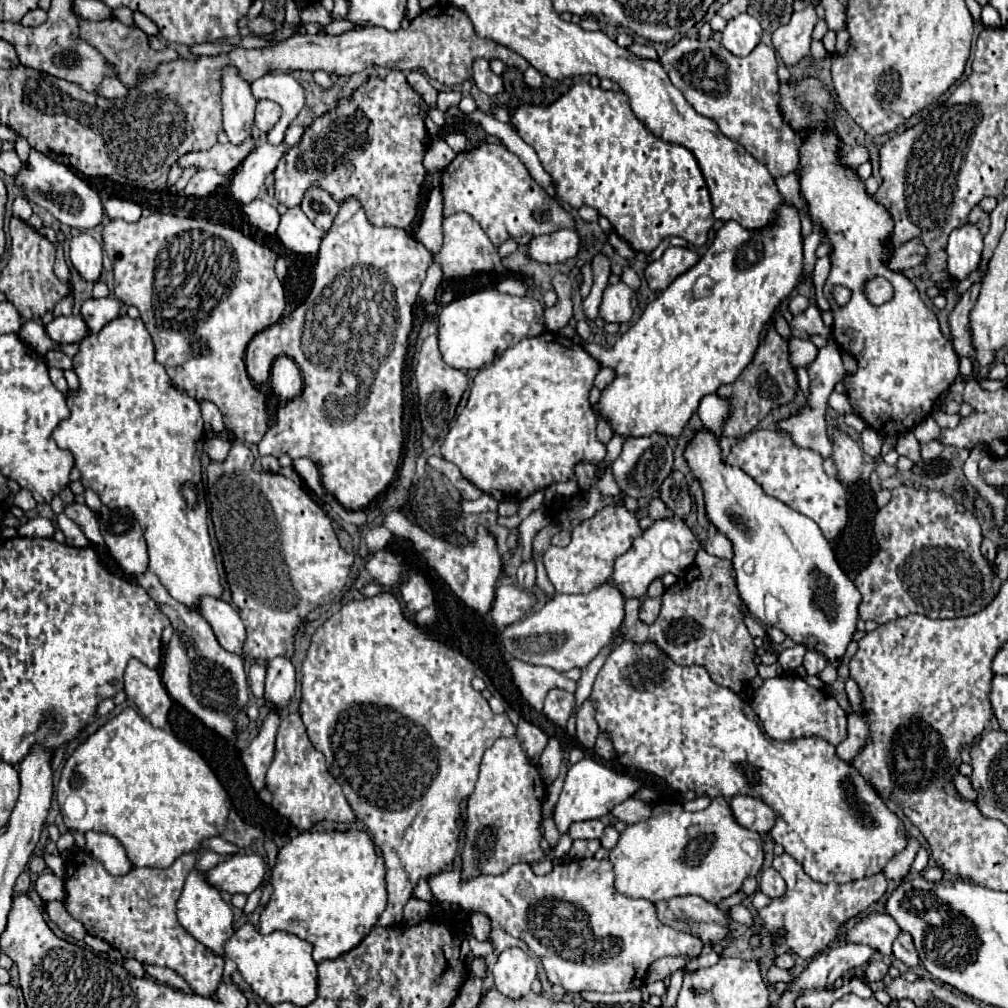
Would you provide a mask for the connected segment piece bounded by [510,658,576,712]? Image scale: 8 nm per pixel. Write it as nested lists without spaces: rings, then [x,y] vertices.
[[[514,658],[514,660],[510,660],[510,670],[512,670],[512,678],[514,678],[514,684],[518,686],[520,694],[538,712],[542,710],[542,704],[544,704],[544,698],[546,698],[550,686],[558,686],[568,692],[576,690],[576,680],[570,680],[548,666],[536,666],[536,664],[528,664],[524,660]]]

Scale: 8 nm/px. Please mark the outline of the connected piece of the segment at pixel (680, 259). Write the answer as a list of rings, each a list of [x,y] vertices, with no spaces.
[[[670,246],[660,260],[650,262],[644,270],[644,276],[648,280],[650,290],[654,292],[662,292],[666,290],[666,286],[670,282],[674,282],[674,278],[678,278],[680,274],[684,274],[686,270],[690,270],[694,264],[698,262],[698,254],[690,248],[676,248]]]

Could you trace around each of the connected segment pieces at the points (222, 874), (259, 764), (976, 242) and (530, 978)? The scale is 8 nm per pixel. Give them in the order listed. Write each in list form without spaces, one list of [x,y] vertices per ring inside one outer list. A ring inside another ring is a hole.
[[[234,854],[228,862],[218,864],[208,872],[208,882],[230,894],[250,894],[266,874],[266,862],[260,854]]]
[[[268,712],[258,736],[252,740],[252,744],[242,752],[242,762],[246,766],[248,778],[252,782],[252,788],[260,792],[264,788],[266,770],[274,758],[274,740],[276,740],[279,728],[279,718],[276,713]]]
[[[964,224],[962,228],[956,228],[950,234],[946,244],[946,268],[956,282],[966,280],[978,268],[982,248],[982,234],[976,226]]]
[[[520,948],[504,950],[494,968],[496,988],[508,998],[520,998],[530,992],[530,984],[536,980],[536,962],[530,954]]]

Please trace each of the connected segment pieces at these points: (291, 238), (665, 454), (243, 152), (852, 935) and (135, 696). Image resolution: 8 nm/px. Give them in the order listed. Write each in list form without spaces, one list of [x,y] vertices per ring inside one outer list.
[[[300,206],[290,208],[282,218],[278,226],[278,238],[286,248],[290,248],[296,254],[314,256],[318,254],[320,242],[324,238],[324,232],[318,230],[308,216],[302,212]]]
[[[650,434],[650,436],[626,436],[624,448],[616,462],[612,464],[612,474],[616,484],[622,492],[626,492],[632,498],[650,498],[658,494],[658,486],[664,482],[666,474],[672,470],[672,448],[668,446],[668,440],[662,434]]]
[[[250,136],[242,144],[214,144],[210,150],[204,152],[186,152],[176,160],[176,164],[184,170],[188,166],[194,168],[214,168],[218,174],[230,176],[234,174],[236,166],[256,148],[256,140]]]
[[[870,912],[860,922],[856,922],[850,930],[844,932],[846,942],[868,944],[874,946],[884,956],[892,954],[892,942],[898,936],[898,924],[886,912]]]
[[[132,658],[124,674],[124,690],[152,726],[163,728],[168,724],[172,698],[166,692],[158,670],[152,670],[140,660]]]

